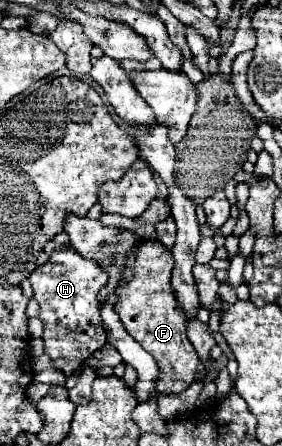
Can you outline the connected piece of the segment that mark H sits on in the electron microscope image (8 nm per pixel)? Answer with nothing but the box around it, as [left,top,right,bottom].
[28,248,108,378]

